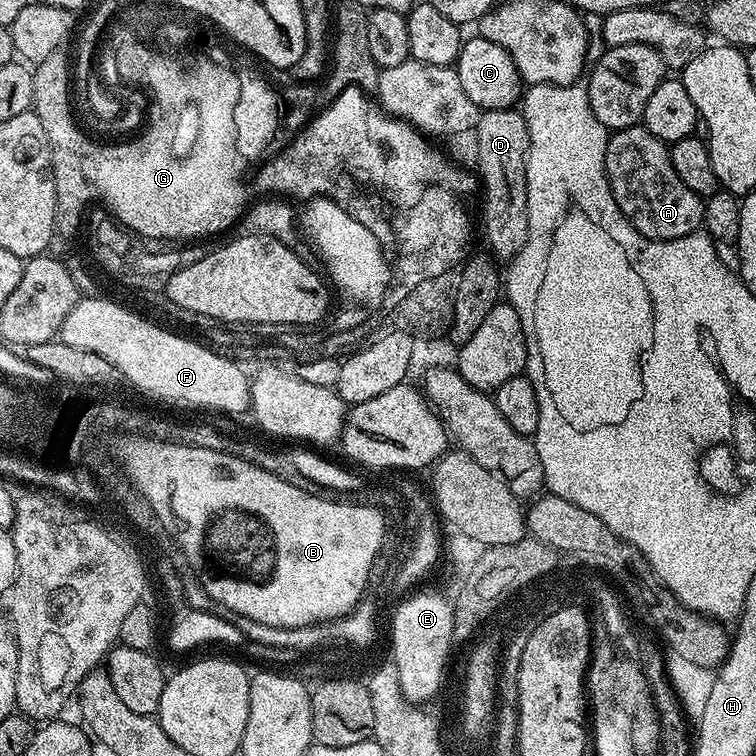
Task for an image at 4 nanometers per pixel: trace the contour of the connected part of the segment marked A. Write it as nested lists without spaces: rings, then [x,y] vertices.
[[[643,126],[613,131],[606,146],[606,174],[614,202],[622,214],[651,240],[673,240],[697,231],[704,223],[704,200],[678,178],[670,162],[669,145]]]

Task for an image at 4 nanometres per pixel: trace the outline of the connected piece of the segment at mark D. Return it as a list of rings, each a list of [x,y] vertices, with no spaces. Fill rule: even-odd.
[[[515,107],[481,111],[480,121],[474,133],[476,135],[474,164],[480,167],[478,180],[482,185],[482,199],[488,203],[488,228],[483,235],[493,248],[491,251],[501,261],[504,259],[504,262],[508,262],[522,250],[522,246],[528,240],[526,194],[528,127],[524,121],[524,113]]]

